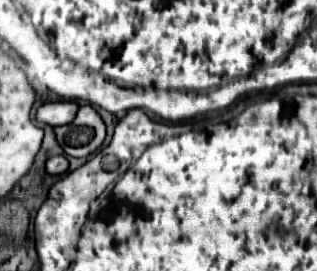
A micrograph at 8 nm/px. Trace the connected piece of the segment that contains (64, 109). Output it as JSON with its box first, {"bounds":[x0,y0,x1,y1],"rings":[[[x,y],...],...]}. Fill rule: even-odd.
{"bounds":[38,101,80,125],"rings":[[[52,101],[52,103],[44,103],[38,109],[38,121],[46,123],[46,125],[66,125],[72,123],[72,119],[76,117],[76,111],[80,109],[80,105],[76,101]]]}

